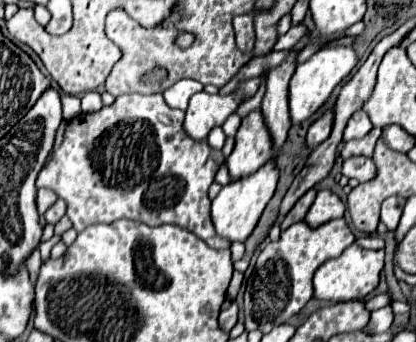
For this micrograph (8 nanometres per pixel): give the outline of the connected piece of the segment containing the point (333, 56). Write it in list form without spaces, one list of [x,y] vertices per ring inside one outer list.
[[[328,45],[314,53],[310,59],[296,67],[296,73],[290,81],[290,117],[292,123],[302,123],[312,117],[330,97],[334,87],[356,67],[358,57],[350,45]]]

